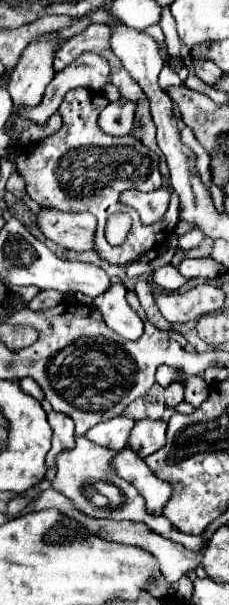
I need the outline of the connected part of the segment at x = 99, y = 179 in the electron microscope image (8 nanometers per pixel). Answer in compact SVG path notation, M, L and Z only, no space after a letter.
M74 88L70 90L66 96L64 96L64 102L60 104L58 108L58 114L62 116L62 128L52 134L52 136L46 136L38 142L34 142L32 146L28 146L26 150L22 150L18 156L16 156L16 170L18 174L26 180L26 190L28 190L28 196L32 200L36 200L40 206L50 206L54 210L60 210L60 212L90 212L98 218L98 230L96 230L96 246L94 250L110 264L126 264L130 260L136 260L140 258L146 250L150 248L156 248L160 244L164 244L168 240L168 236L174 232L174 226L178 222L178 194L172 190L172 210L166 210L166 218L158 220L156 224L152 226L142 226L140 224L140 218L136 212L128 212L132 216L132 226L130 226L130 232L124 240L124 244L120 246L110 246L108 240L106 240L106 222L110 218L110 214L118 212L118 210L124 210L122 204L118 202L118 196L128 190L128 188L136 188L140 192L152 192L152 190L158 190L162 188L164 184L164 176L160 174L160 158L156 152L152 152L148 146L144 146L140 142L140 138L132 136L132 134L126 134L126 136L108 136L104 134L100 128L98 128L98 114L108 106L108 98L102 96L100 92L94 92L94 90L86 90L86 88Z

